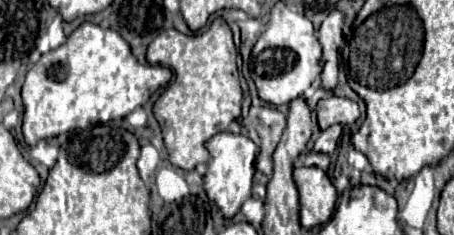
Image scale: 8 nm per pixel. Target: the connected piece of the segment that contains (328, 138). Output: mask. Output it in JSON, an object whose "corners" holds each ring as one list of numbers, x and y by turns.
{"corners":[[332,125,330,129,322,131,320,137,316,139,314,143,314,151,320,151,320,153,328,153,332,155,336,151,336,145,338,145,338,139,342,135,342,127,340,125]]}

